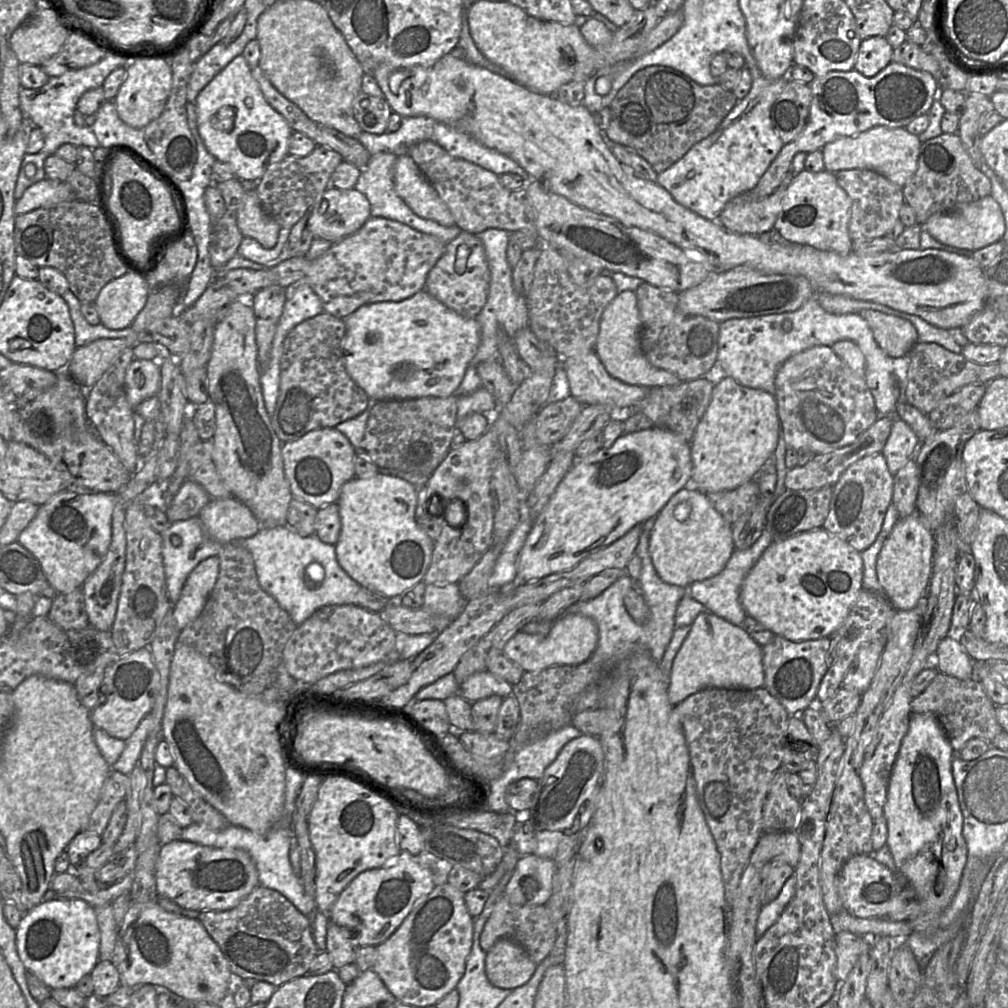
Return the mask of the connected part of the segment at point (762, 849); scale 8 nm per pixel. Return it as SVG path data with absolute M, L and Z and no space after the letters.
M793 831L767 832L761 836L752 854L766 863L780 859L795 868L800 859L800 843Z

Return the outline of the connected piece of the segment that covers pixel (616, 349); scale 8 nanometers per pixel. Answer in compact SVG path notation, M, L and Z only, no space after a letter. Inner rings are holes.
M623 291L605 308L599 325L594 352L609 375L623 383L645 388L672 386L681 383L673 373L650 364L640 346L641 319L636 292Z

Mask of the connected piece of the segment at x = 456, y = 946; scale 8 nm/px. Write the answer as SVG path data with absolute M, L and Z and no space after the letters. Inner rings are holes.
M447 882L436 885L414 905L395 932L376 946L376 961L372 969L396 1000L410 1006L427 1007L436 1004L456 988L465 972L473 939L474 918L467 910L464 895Z

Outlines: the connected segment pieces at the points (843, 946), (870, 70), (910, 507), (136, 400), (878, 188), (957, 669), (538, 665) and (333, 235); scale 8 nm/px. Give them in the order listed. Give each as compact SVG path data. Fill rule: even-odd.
M846 931L836 934L836 978L838 982L845 981L859 957L864 952L870 951L874 938L876 938L874 934L860 936Z
M875 36L861 41L854 70L866 77L874 77L892 62L894 49L886 37Z
M910 458L894 475L892 504L896 507L899 518L916 511L918 494L918 475L916 460Z
M134 359L125 374L126 397L134 409L144 400L158 395L161 388L161 367L147 359Z
M845 169L835 173L838 184L851 199L849 235L855 241L884 237L899 219L905 203L902 188L885 176L869 169Z
M947 635L940 641L936 653L939 672L961 680L972 679L973 659L970 658L959 641Z
M566 612L553 621L546 635L518 632L503 647L505 656L524 672L540 672L553 666L573 666L585 662L598 643L598 628L589 617Z
M326 189L308 212L308 228L314 238L336 243L358 231L370 217L370 203L361 191Z

